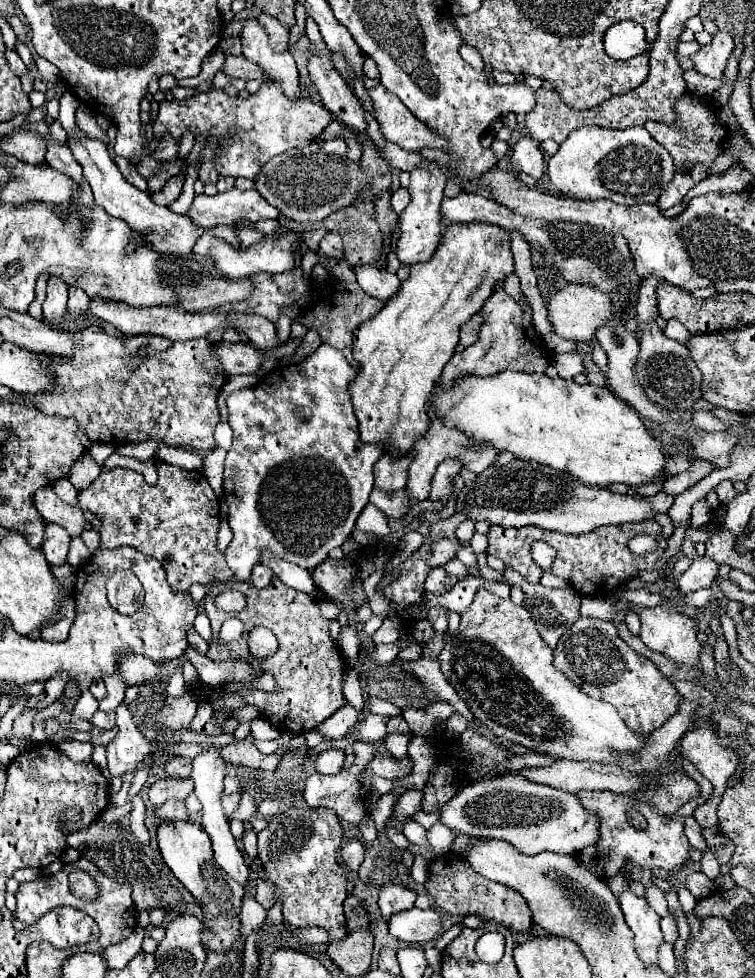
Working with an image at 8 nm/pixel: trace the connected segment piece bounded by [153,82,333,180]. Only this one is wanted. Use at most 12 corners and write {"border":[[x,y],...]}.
{"border":[[265,82],[247,100],[219,90],[159,102],[159,140],[221,136],[221,176],[255,180],[307,146],[333,114],[301,84]]}

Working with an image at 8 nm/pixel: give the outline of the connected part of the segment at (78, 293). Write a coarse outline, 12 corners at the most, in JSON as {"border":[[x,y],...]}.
{"border":[[69,288],[67,312],[73,318],[89,310],[89,296]]}

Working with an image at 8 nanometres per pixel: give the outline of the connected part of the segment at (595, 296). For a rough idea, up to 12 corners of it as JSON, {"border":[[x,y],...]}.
{"border":[[557,284],[547,302],[553,332],[589,342],[615,314],[609,294]]}

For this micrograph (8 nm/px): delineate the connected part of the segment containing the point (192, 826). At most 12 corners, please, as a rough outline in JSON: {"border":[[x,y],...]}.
{"border":[[161,822],[165,864],[203,906],[205,948],[239,946],[243,886],[195,822]]}

